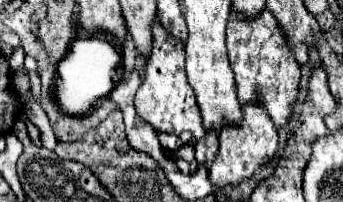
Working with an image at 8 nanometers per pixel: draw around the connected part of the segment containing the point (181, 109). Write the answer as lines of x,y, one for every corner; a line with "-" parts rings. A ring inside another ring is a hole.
159,22
153,24
153,50
151,58
147,60
145,80
135,96
135,110
155,132
181,134
185,130
203,128
199,106
195,102
195,92
191,90
185,74
185,48
183,44
175,42
175,38
171,38
159,26

